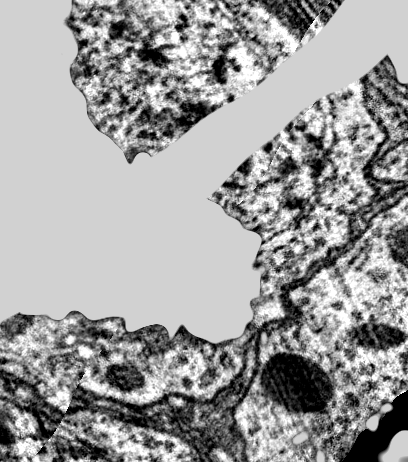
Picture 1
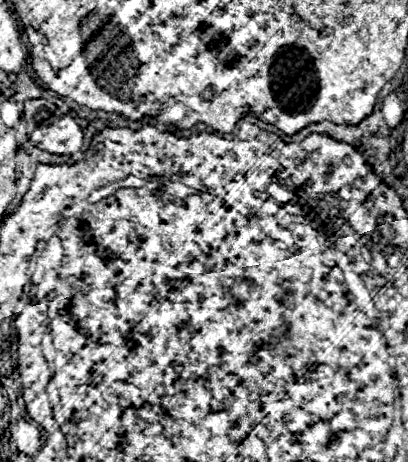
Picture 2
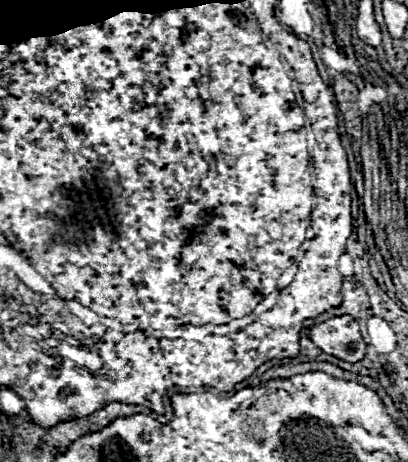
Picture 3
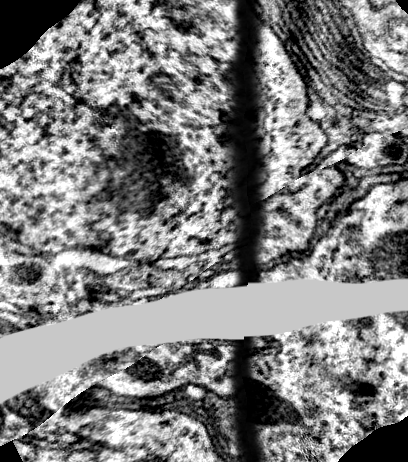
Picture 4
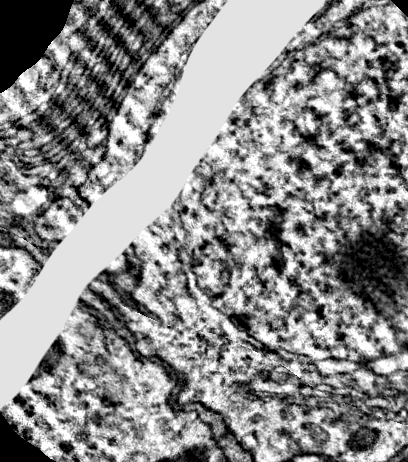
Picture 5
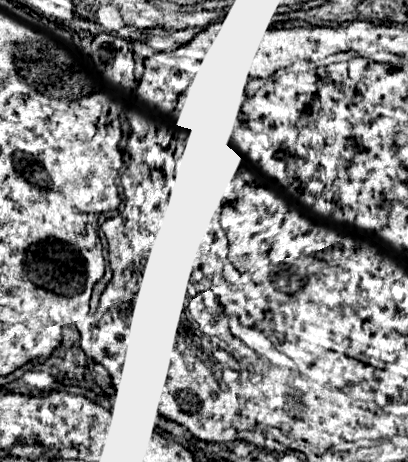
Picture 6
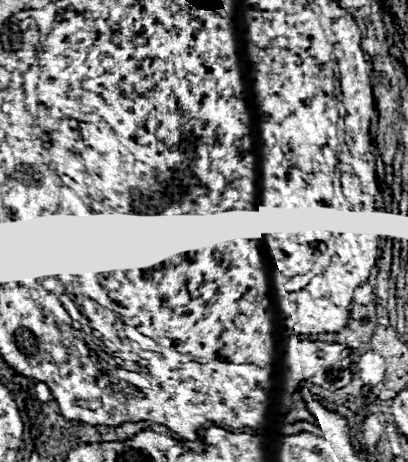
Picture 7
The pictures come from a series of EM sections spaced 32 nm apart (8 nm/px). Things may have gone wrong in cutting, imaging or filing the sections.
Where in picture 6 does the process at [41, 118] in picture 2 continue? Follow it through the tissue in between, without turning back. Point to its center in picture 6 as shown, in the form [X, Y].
[113, 59]

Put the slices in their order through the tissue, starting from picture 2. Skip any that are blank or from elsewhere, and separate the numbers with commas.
2, 6, 1, 7, 4, 3, 5

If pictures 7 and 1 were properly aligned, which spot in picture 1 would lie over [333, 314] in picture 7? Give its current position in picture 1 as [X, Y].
[372, 131]

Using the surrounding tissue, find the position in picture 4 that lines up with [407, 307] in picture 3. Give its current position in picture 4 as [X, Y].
[395, 112]

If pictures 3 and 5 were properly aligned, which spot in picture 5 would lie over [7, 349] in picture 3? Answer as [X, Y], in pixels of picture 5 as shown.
[343, 423]

